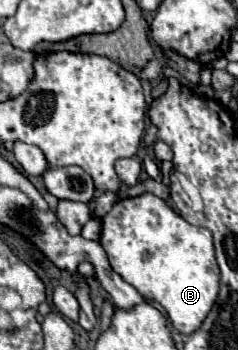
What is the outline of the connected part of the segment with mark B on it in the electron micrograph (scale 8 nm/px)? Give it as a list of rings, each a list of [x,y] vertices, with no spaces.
[[[146,192],[136,198],[122,198],[112,206],[112,210],[102,218],[100,244],[108,254],[112,270],[120,274],[124,282],[132,284],[144,298],[160,304],[178,332],[192,334],[200,328],[216,302],[220,282],[220,268],[214,258],[212,234],[206,228],[188,224],[162,198]]]

